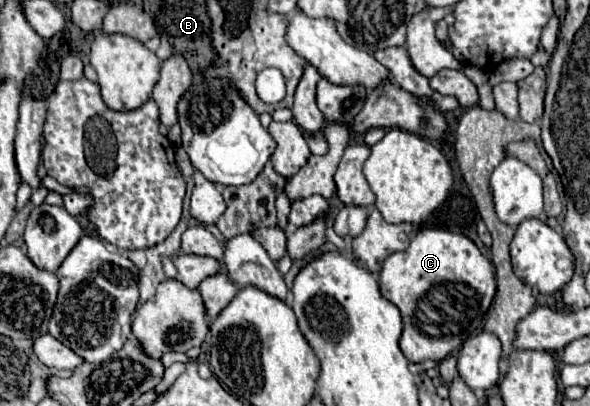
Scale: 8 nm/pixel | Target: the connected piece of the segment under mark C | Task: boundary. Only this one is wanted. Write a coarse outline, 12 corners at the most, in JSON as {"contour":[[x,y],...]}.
{"contour":[[423,228],[385,258],[409,362],[443,360],[483,326],[491,262]]}

